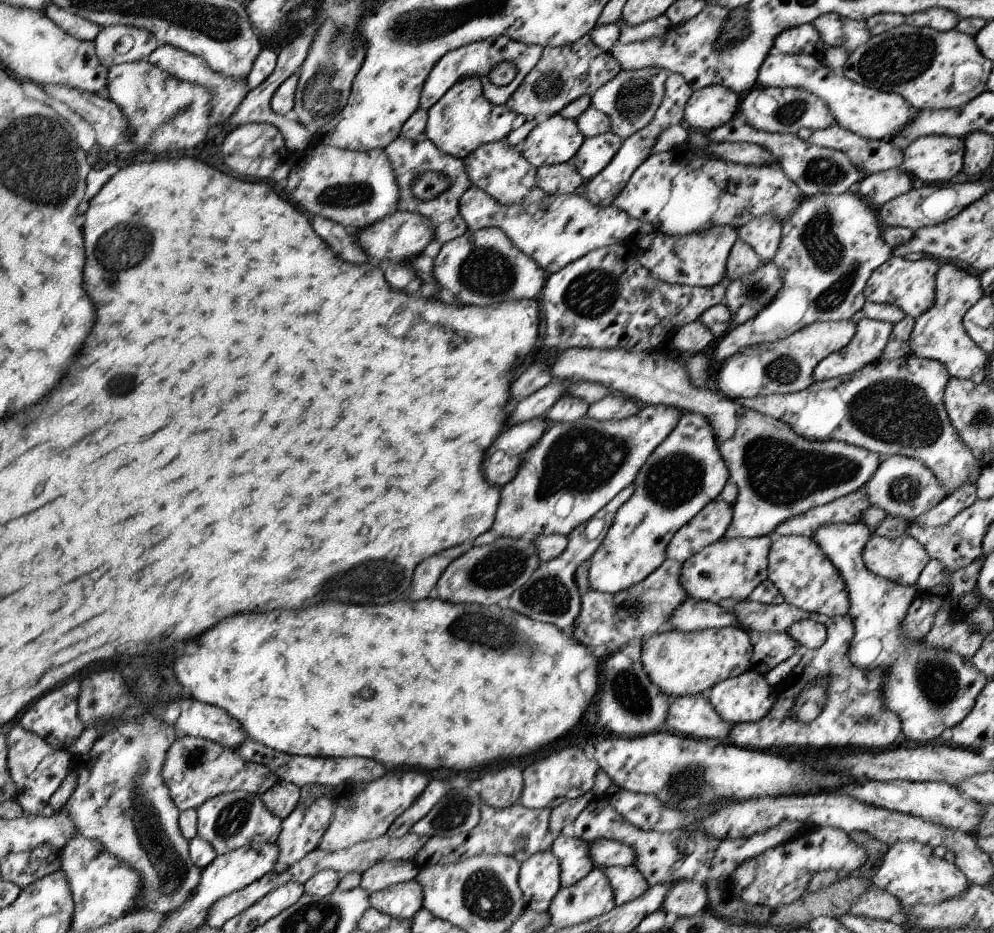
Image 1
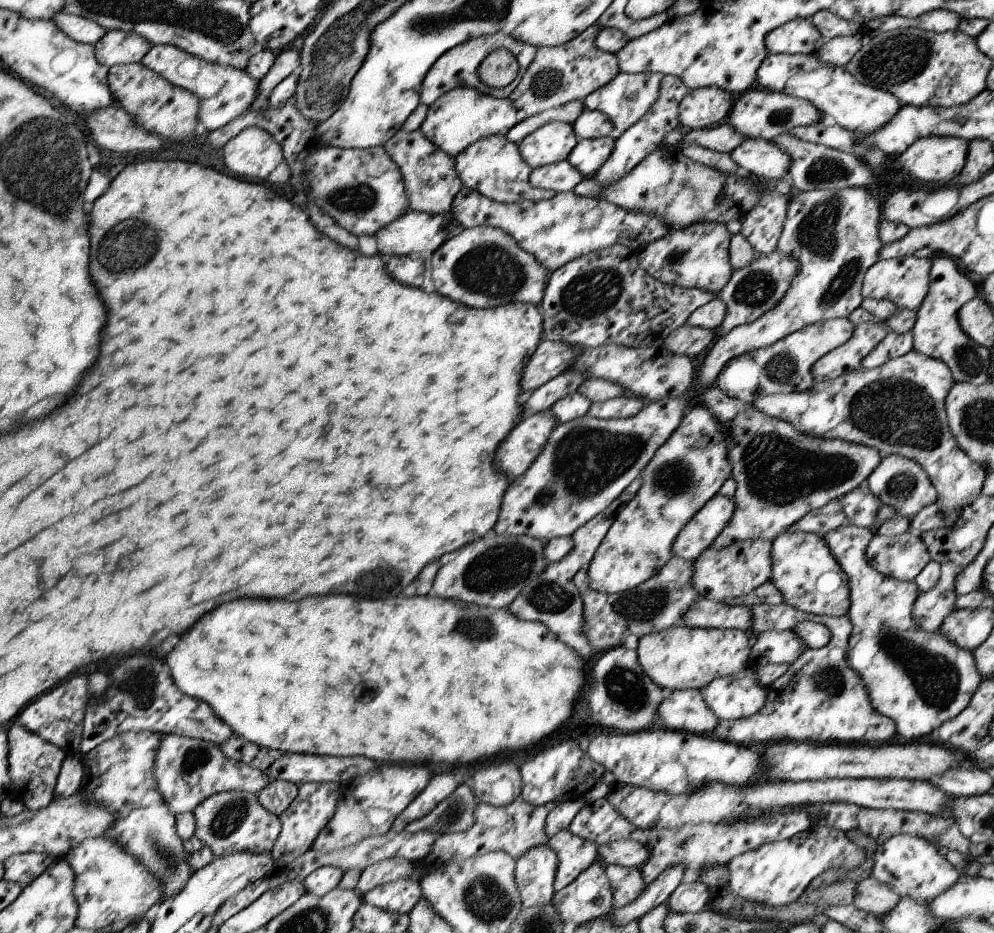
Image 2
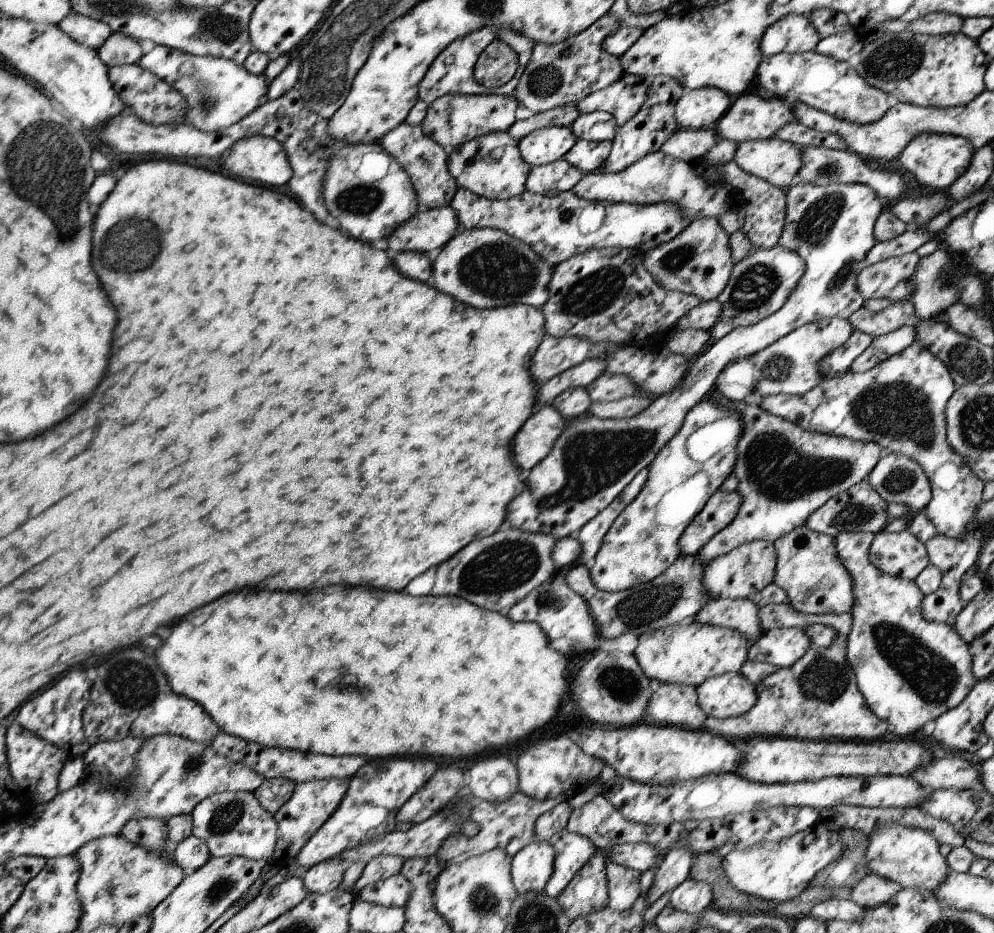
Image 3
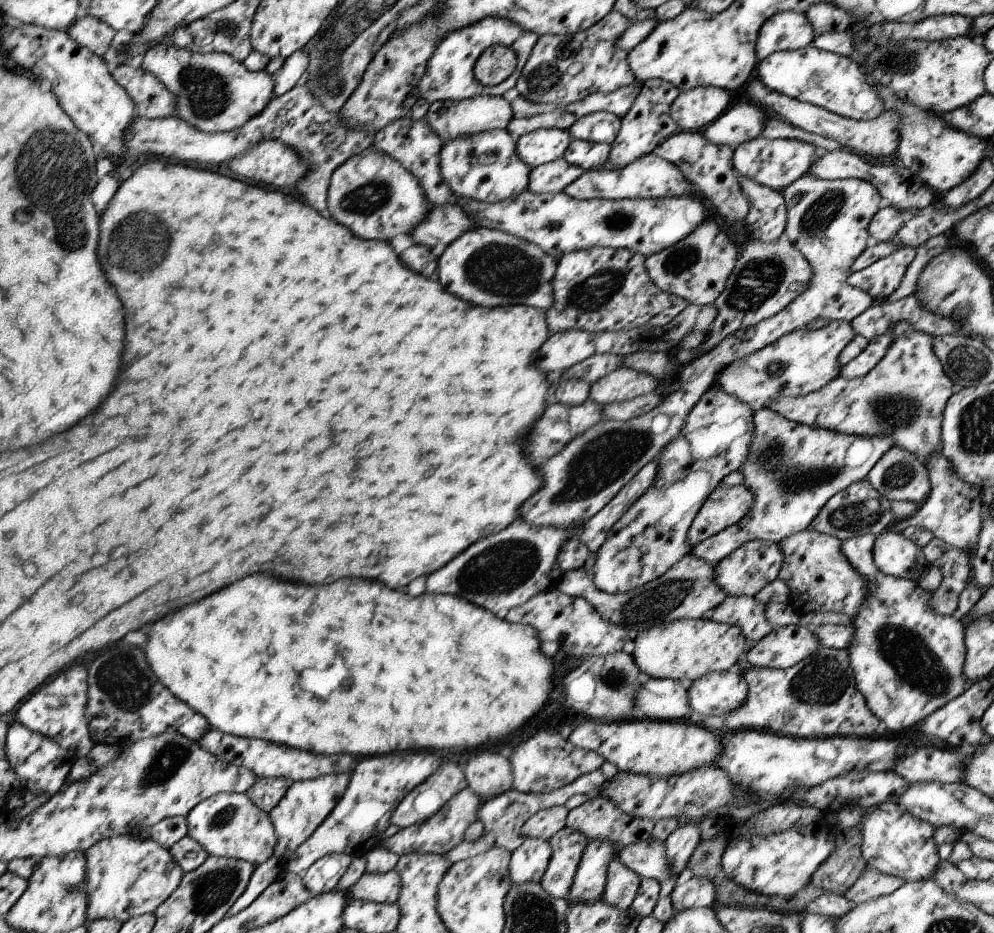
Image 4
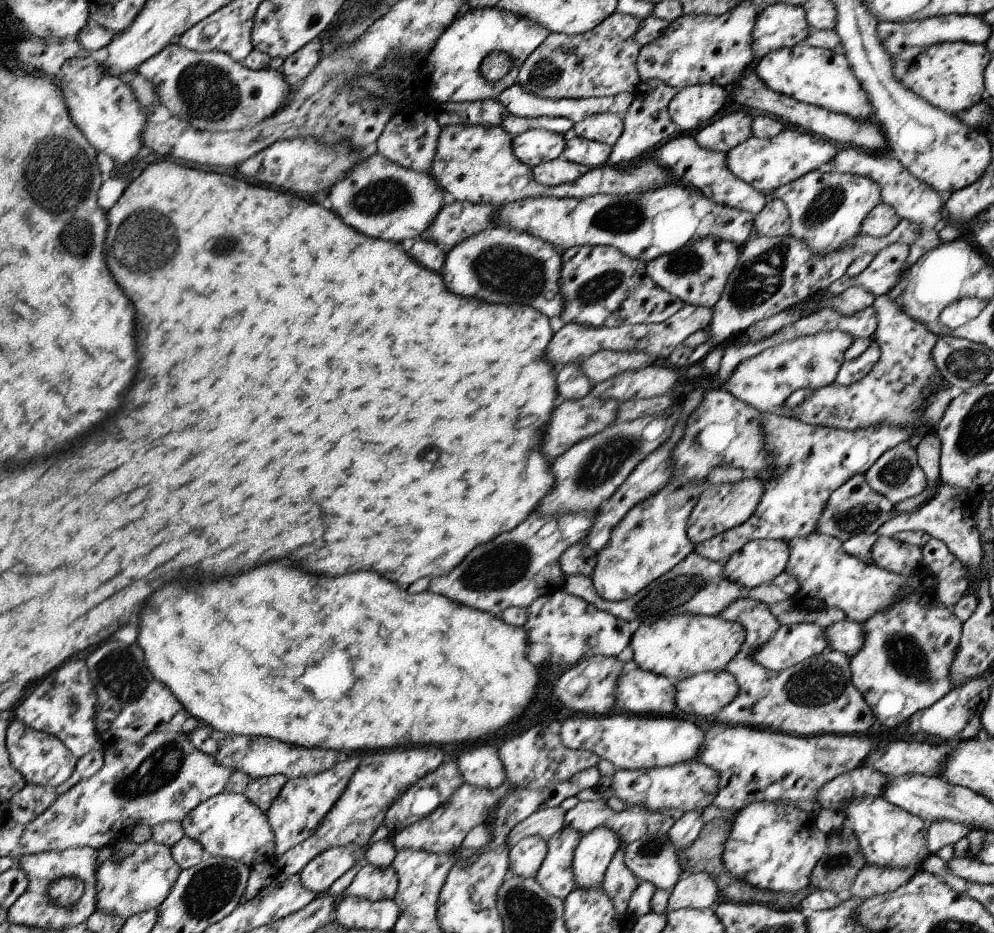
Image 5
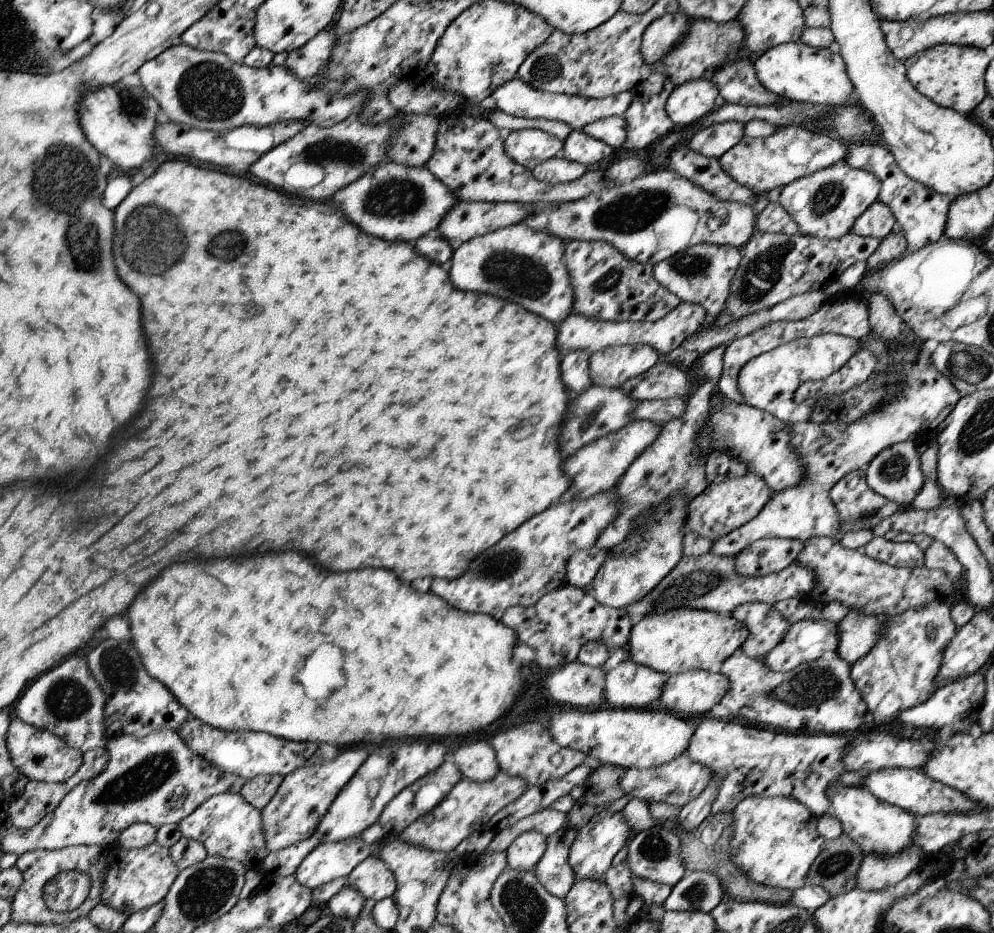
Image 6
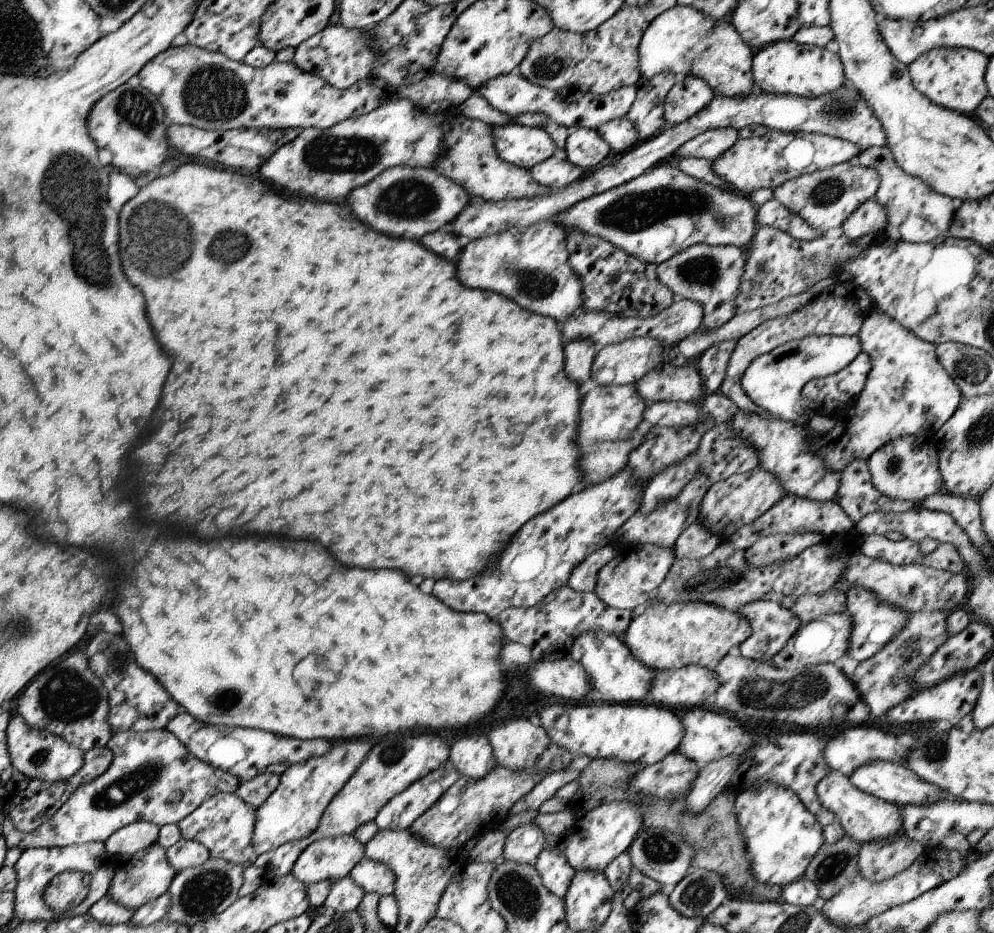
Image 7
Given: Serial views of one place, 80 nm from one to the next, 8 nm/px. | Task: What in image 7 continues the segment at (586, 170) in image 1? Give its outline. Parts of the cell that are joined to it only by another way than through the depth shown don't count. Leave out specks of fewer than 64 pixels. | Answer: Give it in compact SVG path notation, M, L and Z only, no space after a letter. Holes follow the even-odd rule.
M572 129L565 142L566 160L581 169L596 168L608 154L611 146L596 129Z

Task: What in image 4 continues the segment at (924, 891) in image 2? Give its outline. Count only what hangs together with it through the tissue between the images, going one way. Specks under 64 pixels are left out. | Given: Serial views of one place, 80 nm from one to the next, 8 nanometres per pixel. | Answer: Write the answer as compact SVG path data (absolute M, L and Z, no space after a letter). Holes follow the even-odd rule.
M884 803L865 809L859 825L863 836L862 856L868 869L904 879L905 882L922 882L933 879L940 864L938 846L935 843L935 827L929 822L908 814L896 803Z

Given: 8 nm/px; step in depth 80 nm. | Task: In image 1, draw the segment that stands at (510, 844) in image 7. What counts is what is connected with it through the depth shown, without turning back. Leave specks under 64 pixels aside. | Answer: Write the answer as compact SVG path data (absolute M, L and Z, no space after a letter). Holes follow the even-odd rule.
M552 851L533 854L519 867L519 887L523 892L523 903L536 912L549 910L550 903L561 887L560 863Z

